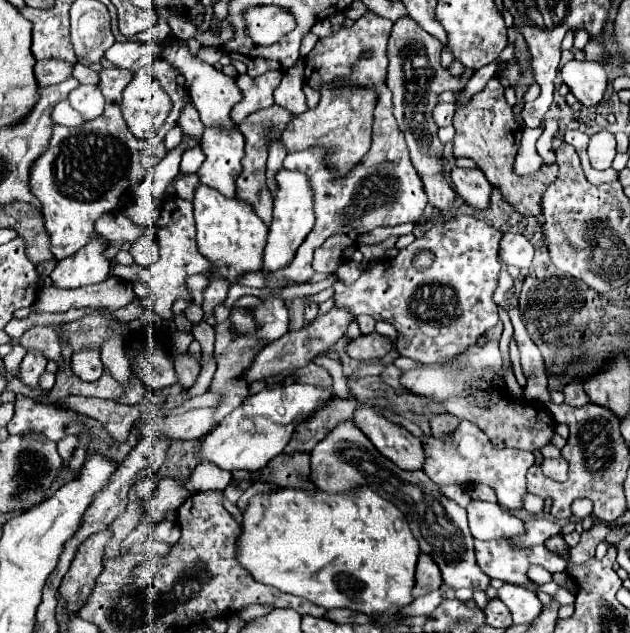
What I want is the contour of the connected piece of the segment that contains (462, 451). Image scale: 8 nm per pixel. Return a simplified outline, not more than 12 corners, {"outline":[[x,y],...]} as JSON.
{"outline":[[473,423],[425,437],[437,485],[489,485],[521,509],[531,451],[497,449]]}

